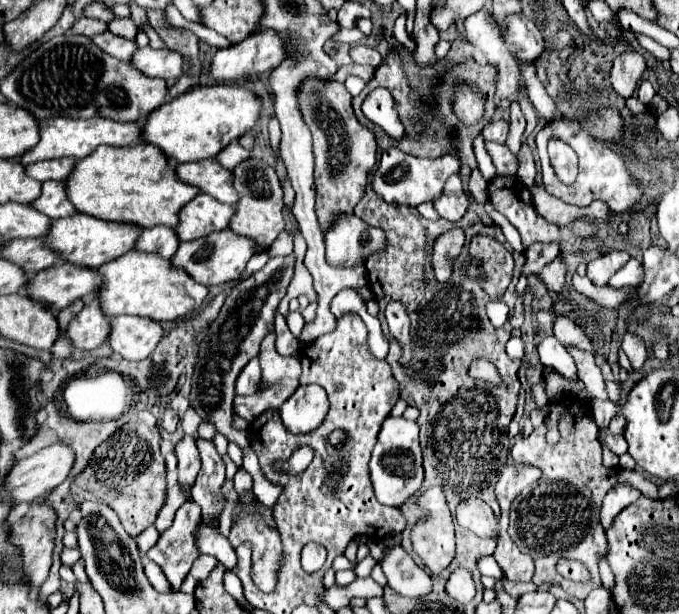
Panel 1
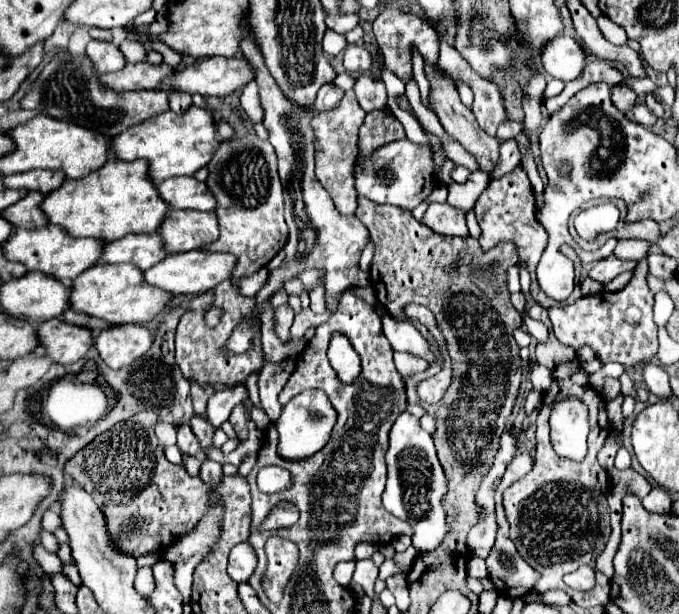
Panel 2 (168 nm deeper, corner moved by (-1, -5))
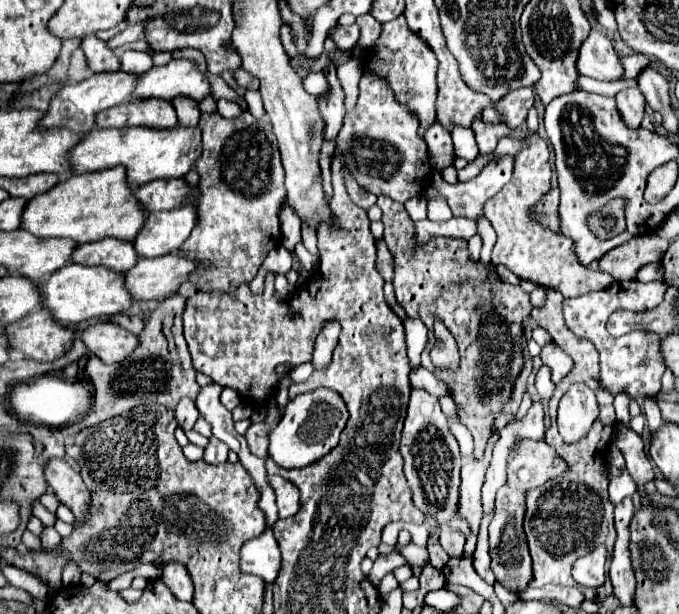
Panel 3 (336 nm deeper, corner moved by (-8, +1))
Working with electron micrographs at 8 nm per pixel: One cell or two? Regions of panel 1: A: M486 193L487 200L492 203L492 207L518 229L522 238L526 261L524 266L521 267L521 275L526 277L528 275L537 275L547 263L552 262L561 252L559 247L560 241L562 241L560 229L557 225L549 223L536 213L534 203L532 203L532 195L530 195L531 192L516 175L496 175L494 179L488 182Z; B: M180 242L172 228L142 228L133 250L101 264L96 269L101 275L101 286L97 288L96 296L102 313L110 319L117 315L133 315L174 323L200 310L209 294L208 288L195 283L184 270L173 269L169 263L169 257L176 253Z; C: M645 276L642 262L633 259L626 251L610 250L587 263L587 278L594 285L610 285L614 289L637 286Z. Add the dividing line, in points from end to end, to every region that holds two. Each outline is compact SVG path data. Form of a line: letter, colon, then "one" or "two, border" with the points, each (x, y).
A: two, border (559, 243), (536, 242), (525, 250)
B: two, border (133, 250), (157, 253), (161, 258), (168, 260)
C: two, border (630, 257), (608, 280), (609, 284)

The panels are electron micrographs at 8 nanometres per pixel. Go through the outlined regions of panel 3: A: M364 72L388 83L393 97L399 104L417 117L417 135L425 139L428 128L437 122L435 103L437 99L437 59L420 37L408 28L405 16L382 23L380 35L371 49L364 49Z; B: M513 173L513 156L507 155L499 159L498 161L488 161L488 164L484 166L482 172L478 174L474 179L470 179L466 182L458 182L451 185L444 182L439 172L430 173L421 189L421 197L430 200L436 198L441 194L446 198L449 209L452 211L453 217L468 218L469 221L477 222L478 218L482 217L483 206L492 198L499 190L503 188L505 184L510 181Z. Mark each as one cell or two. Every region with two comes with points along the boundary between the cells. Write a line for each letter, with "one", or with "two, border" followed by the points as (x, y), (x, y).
A: one
B: one

